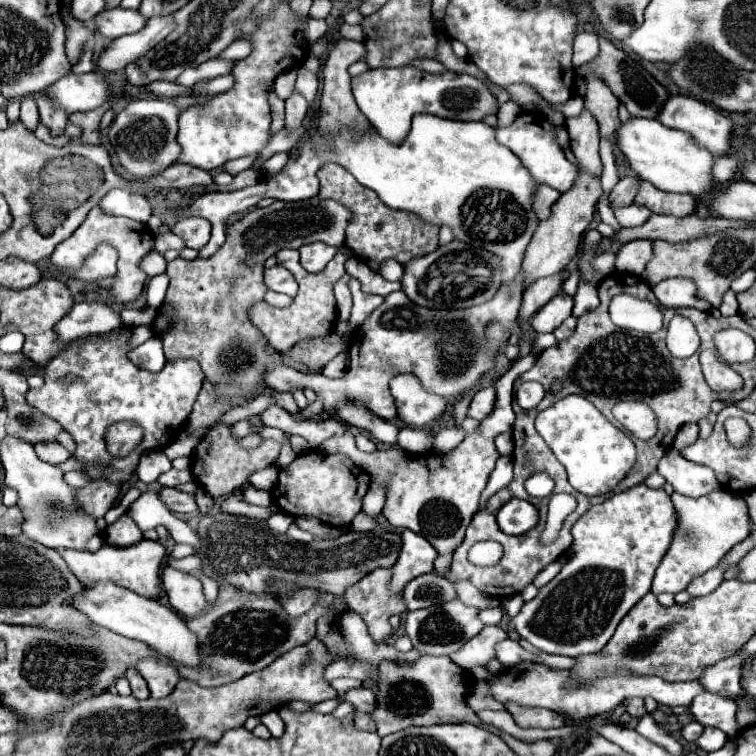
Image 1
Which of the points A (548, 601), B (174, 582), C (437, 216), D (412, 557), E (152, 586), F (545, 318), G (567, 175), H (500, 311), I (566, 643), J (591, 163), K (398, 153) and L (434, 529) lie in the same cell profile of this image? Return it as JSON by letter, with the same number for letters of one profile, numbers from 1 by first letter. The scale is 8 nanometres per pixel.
{"A":1,"B":2,"C":3,"D":4,"E":5,"F":6,"G":7,"H":8,"I":1,"J":9,"K":3,"L":10}

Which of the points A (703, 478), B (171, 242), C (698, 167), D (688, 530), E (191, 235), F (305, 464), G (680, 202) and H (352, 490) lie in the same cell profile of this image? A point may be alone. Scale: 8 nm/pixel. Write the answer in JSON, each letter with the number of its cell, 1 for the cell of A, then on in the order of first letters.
{"A":1,"B":2,"C":3,"D":4,"E":5,"F":6,"G":7,"H":6}

